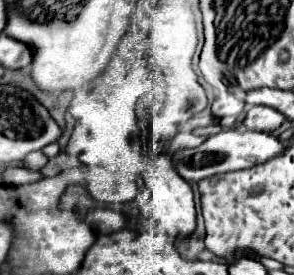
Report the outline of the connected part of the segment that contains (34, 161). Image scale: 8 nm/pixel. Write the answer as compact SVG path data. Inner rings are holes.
M39 150L39 152L31 152L31 154L27 156L27 160L25 160L27 168L31 168L31 170L41 170L47 162L49 162L49 158L47 158L41 150Z

